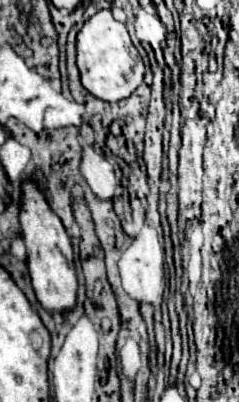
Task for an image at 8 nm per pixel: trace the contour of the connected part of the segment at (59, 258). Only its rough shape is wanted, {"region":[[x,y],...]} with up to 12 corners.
{"region":[[34,180],[20,228],[32,288],[48,312],[76,304],[70,236]]}

